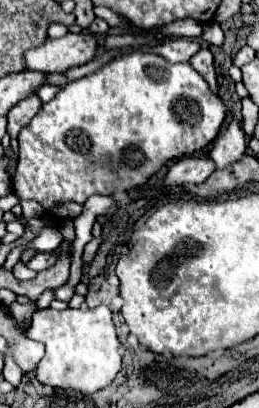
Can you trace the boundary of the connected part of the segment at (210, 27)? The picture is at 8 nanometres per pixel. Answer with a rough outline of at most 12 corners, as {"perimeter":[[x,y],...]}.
{"perimeter":[[218,22],[204,24],[204,38],[214,46],[222,46],[224,32]]}

